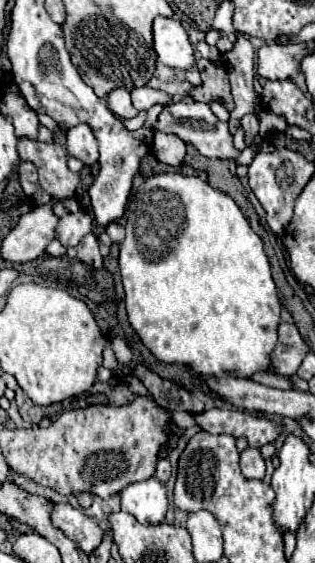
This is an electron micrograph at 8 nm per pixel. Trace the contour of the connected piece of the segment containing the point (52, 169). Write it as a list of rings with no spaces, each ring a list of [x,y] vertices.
[[[59,126],[59,132],[53,134],[53,142],[39,142],[39,140],[19,140],[17,144],[17,150],[19,150],[19,156],[23,160],[29,160],[35,164],[37,172],[39,172],[39,182],[41,186],[53,196],[53,198],[71,198],[75,196],[75,190],[79,186],[79,176],[75,172],[69,170],[67,166],[67,148],[65,148],[65,132],[61,126]]]

